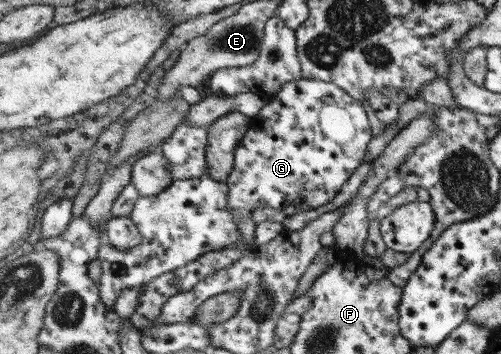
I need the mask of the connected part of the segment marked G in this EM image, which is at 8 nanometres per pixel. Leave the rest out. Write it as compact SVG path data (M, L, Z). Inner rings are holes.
M304 77L286 82L260 113L251 118L250 129L235 155L234 170L226 182L230 188L228 204L234 210L238 224L242 221L242 238L254 239L257 229L257 223L252 221L254 210L270 207L282 210L287 217L291 217L330 204L368 158L368 146L374 135L373 120L366 105L339 85Z

